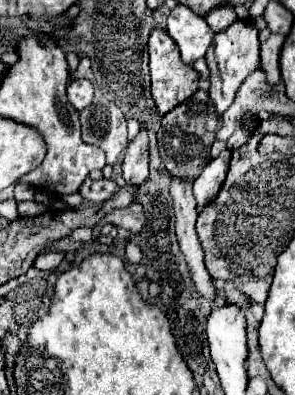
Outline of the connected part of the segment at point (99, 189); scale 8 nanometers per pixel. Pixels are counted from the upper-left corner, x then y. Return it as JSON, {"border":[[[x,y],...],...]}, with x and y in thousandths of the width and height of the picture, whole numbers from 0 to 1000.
{"border":[[[295,451],[275,476],[268,476],[268,491],[281,496],[281,506],[302,506],[315,516],[336,516],[336,511],[356,511],[363,501],[376,501],[383,491],[397,486],[397,466],[383,456],[308,456]]]}

